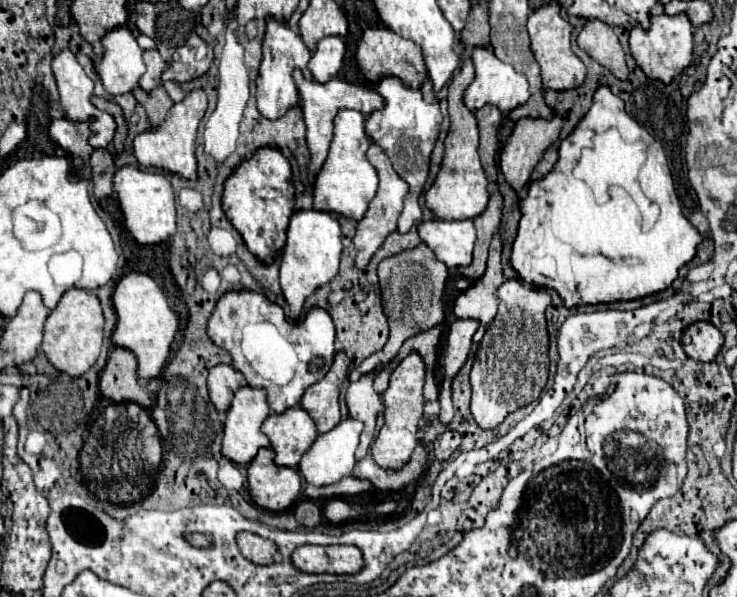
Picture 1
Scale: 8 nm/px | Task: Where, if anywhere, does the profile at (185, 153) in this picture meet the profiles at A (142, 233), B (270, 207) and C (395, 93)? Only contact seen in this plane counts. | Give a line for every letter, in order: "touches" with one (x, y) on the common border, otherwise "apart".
A: touches (153, 168)
B: apart
C: apart

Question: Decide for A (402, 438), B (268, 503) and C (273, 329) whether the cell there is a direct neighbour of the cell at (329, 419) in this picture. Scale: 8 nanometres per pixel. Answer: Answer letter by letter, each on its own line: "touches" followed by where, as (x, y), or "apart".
A: apart
B: apart
C: touches (318, 380)

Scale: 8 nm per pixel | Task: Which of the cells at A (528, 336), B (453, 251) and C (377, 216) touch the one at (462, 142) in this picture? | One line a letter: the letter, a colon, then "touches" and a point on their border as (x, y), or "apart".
A: apart
B: touches (453, 219)
C: apart

